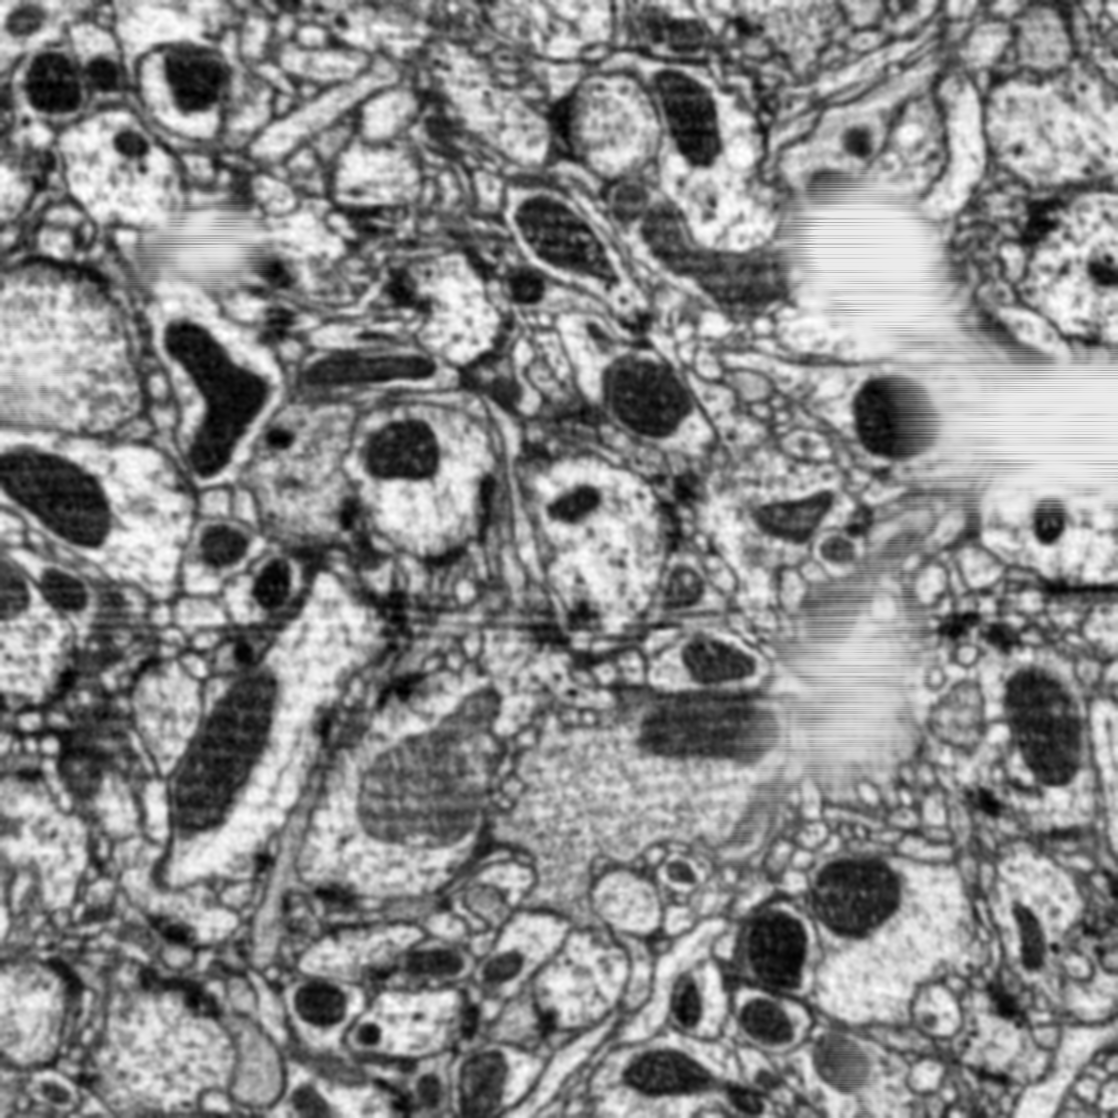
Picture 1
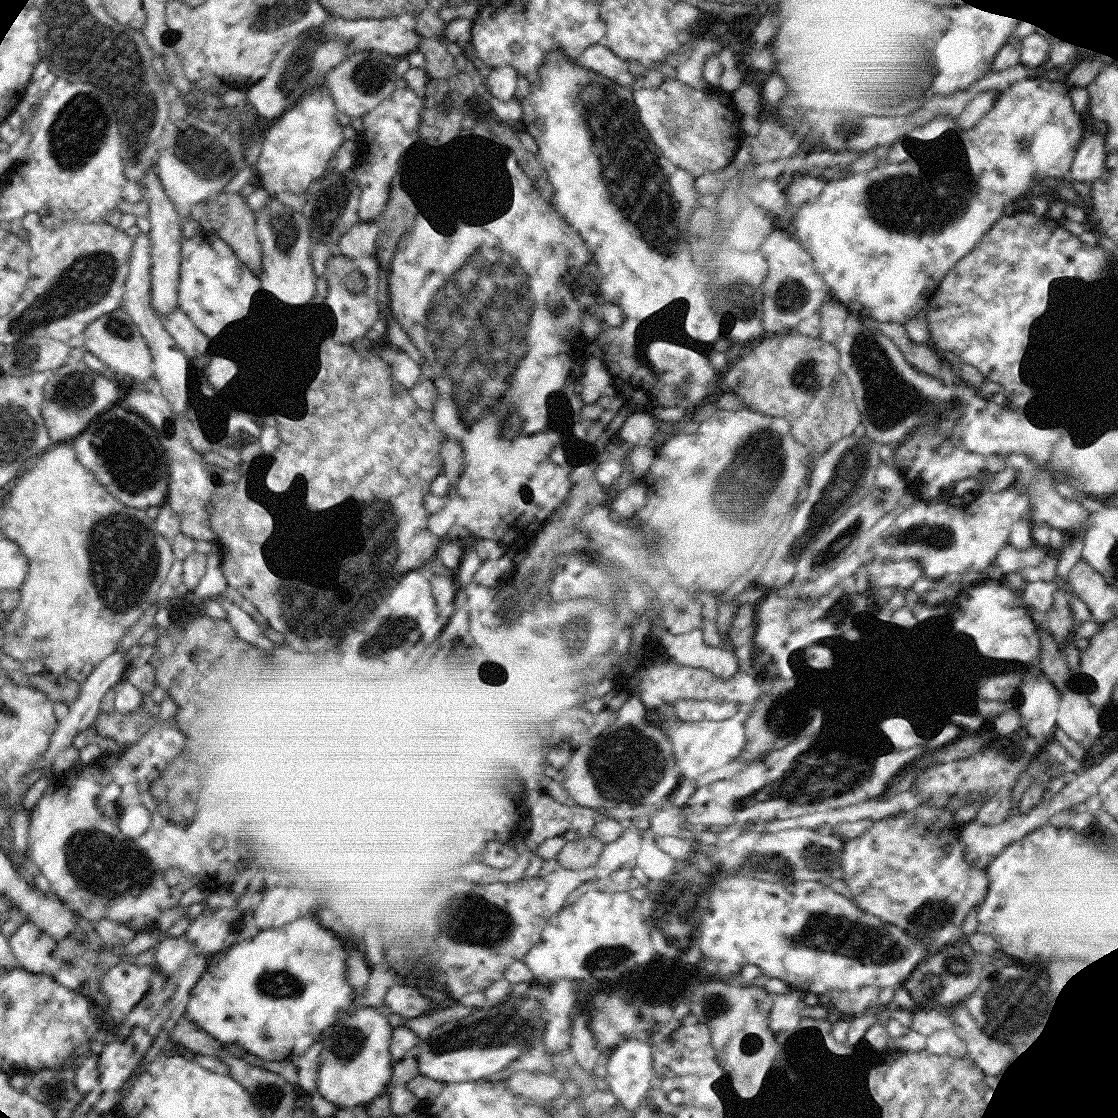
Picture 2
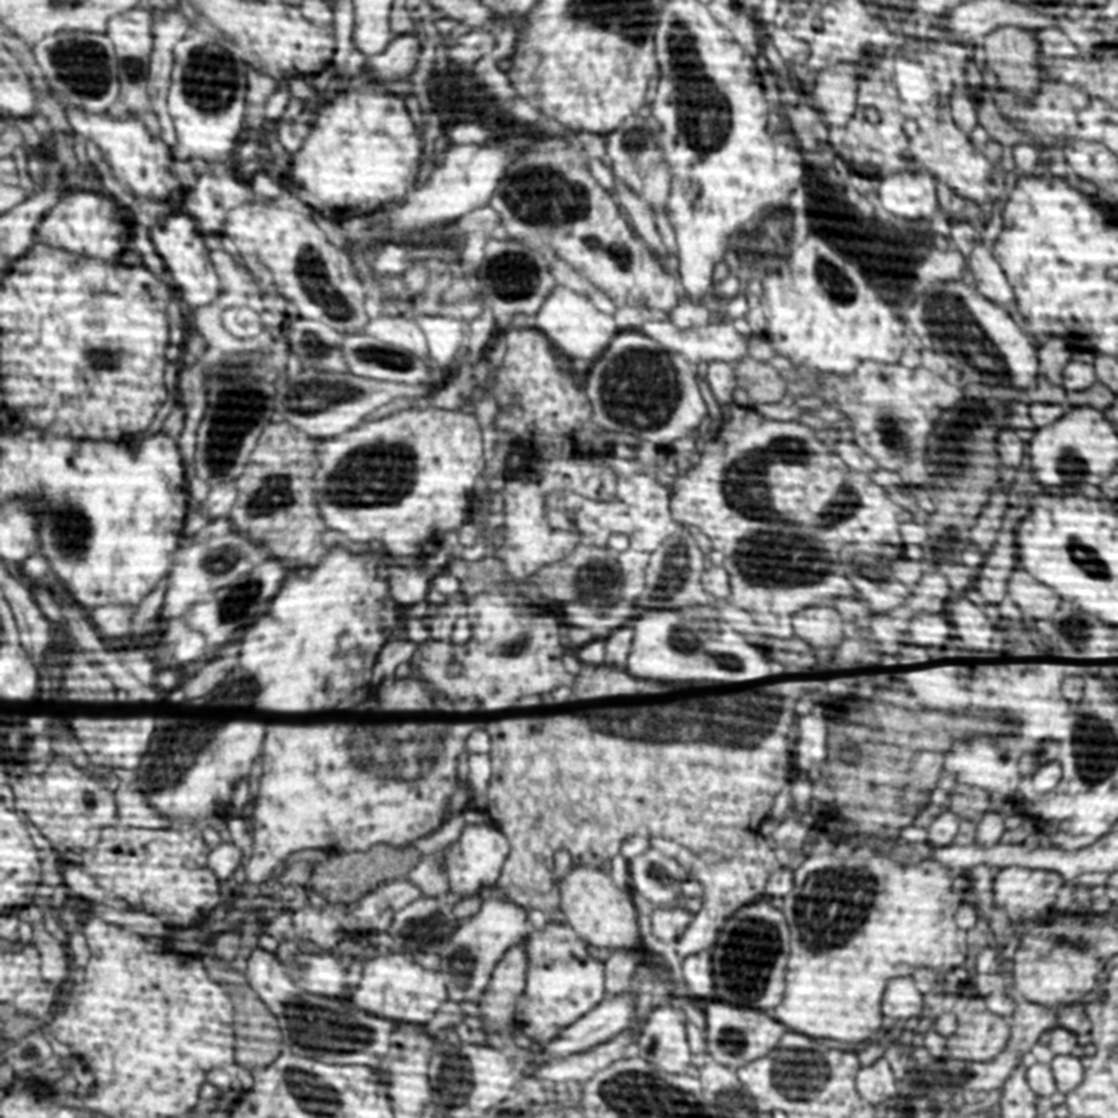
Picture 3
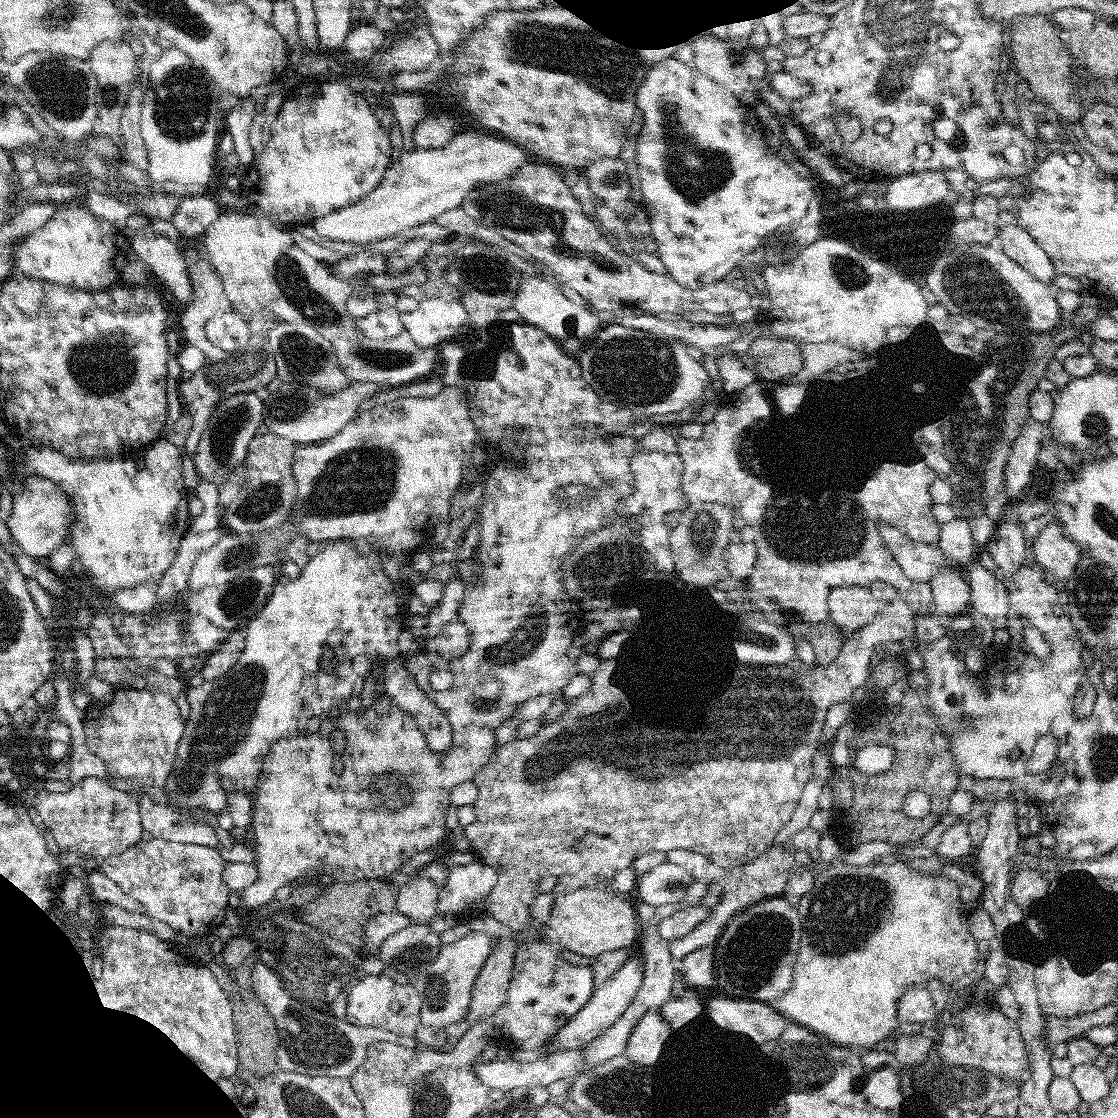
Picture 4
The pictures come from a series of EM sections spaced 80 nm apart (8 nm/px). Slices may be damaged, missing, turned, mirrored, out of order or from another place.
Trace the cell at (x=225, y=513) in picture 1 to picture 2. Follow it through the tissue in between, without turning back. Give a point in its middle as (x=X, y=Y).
(x=833, y=316)

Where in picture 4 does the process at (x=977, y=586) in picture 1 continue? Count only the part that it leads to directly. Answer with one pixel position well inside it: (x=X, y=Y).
(x=1053, y=554)

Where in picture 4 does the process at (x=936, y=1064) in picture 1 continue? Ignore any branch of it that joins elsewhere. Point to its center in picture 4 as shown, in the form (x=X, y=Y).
(x=882, y=1089)

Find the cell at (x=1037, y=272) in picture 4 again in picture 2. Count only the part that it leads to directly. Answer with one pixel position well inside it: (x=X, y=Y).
(x=538, y=1086)

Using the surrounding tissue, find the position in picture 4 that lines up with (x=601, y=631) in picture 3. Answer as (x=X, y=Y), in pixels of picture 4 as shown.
(x=622, y=626)

